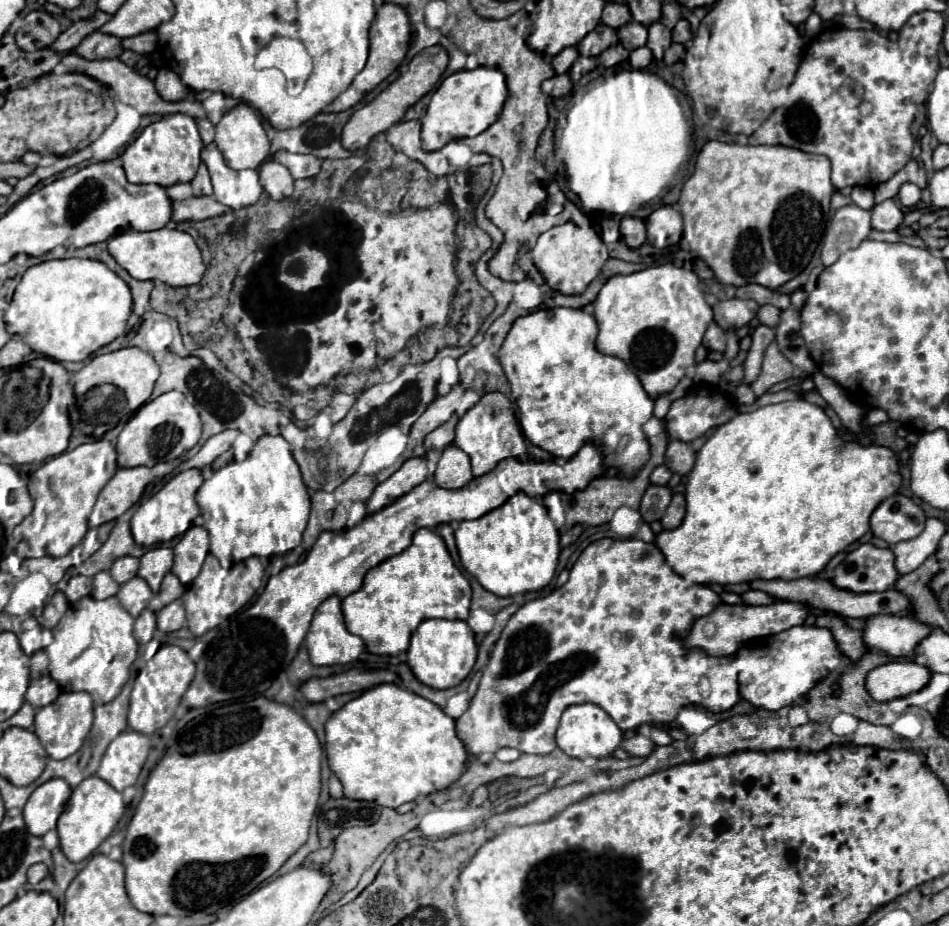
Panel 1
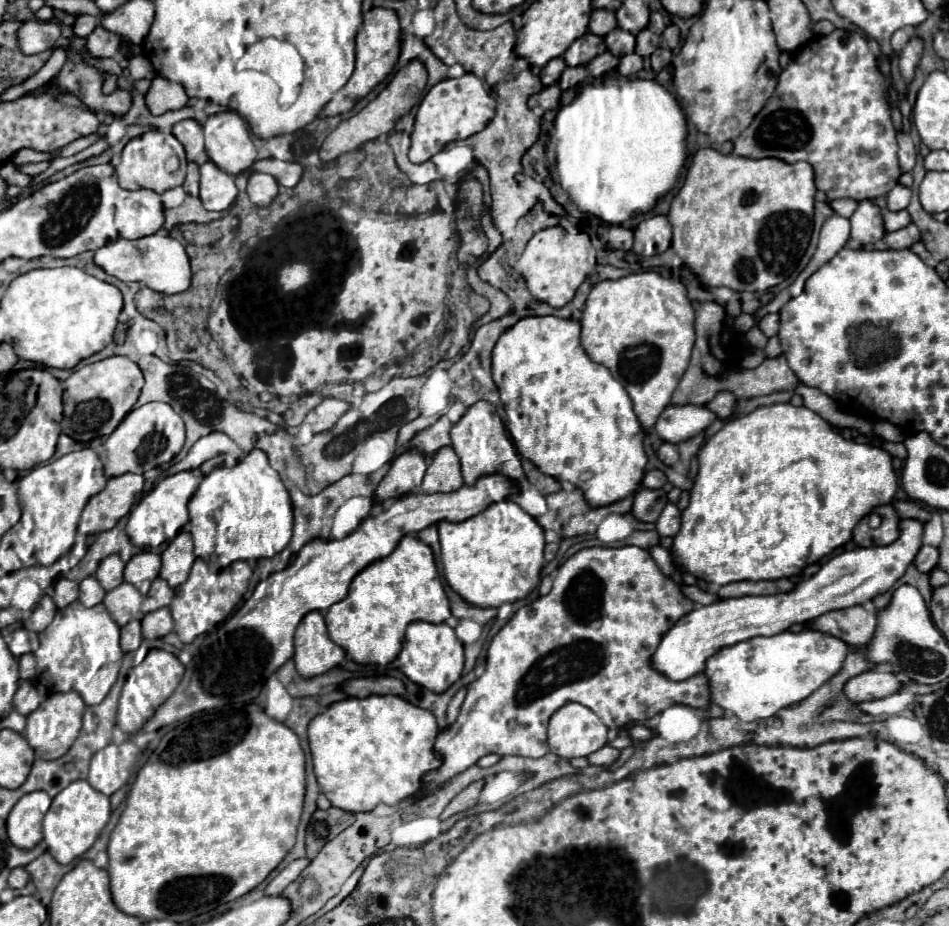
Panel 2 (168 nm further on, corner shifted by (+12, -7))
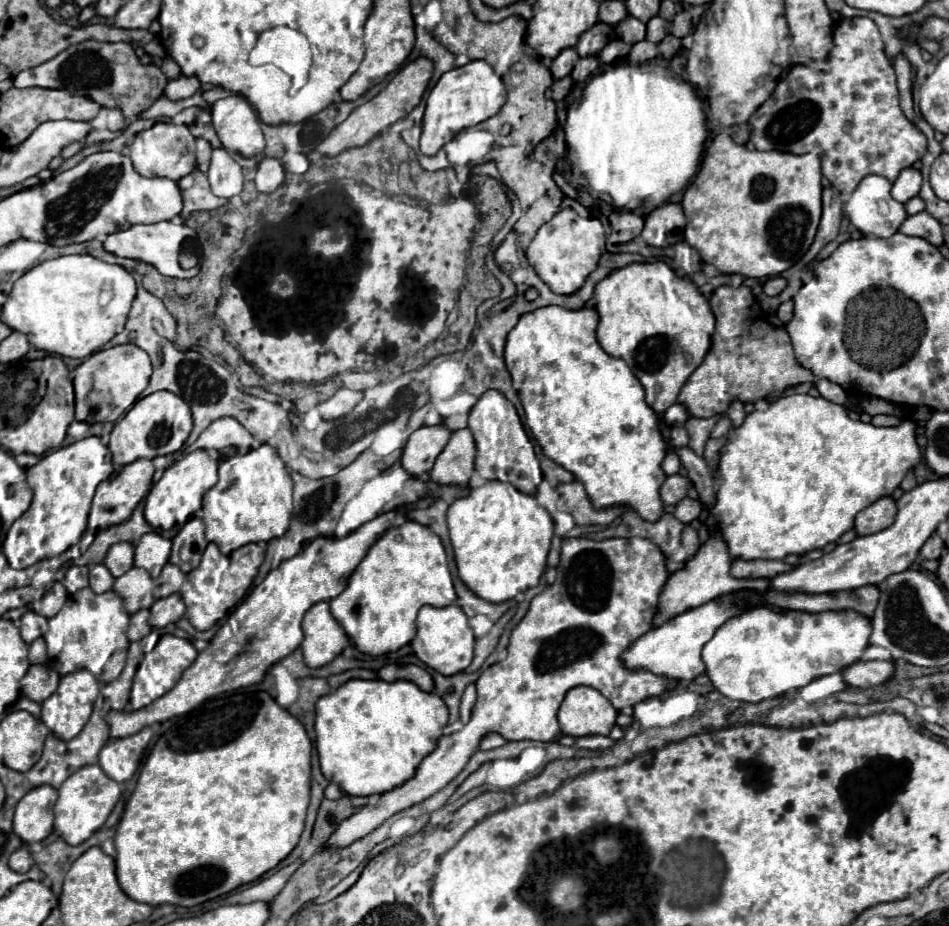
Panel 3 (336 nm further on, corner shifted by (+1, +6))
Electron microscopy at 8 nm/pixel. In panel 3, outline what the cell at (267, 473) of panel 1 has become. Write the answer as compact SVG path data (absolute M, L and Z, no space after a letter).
M269 444L223 460L219 466L219 482L203 496L202 508L195 513L205 524L206 540L215 542L223 554L231 554L245 544L283 536L293 508L291 472L295 471L285 468L277 450Z

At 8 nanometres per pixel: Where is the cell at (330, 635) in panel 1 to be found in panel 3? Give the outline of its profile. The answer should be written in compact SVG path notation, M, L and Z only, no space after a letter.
M327 602L311 606L303 618L303 658L311 668L329 664L347 646L347 634L329 612Z

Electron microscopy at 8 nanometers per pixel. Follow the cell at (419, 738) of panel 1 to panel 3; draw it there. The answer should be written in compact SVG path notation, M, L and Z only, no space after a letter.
M349 680L335 692L321 696L315 704L315 744L323 776L337 782L343 792L351 796L383 794L407 782L419 762L437 748L437 740L447 724L447 706L435 692L423 692L417 684L407 680Z

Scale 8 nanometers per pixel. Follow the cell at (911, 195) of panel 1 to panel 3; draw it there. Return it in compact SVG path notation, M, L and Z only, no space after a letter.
M905 168L893 182L891 196L897 202L907 202L909 198L919 194L919 188L921 188L921 172L915 168Z

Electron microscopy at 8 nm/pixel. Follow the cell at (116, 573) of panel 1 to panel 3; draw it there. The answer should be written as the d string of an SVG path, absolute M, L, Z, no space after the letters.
M113 544L105 556L103 562L109 572L117 578L123 576L123 572L133 568L133 546L131 544Z

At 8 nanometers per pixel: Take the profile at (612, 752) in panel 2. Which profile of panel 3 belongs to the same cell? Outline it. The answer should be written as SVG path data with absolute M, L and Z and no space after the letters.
M581 736L575 738L575 746L579 748L589 748L589 750L603 750L603 748L611 748L615 742L609 736Z

